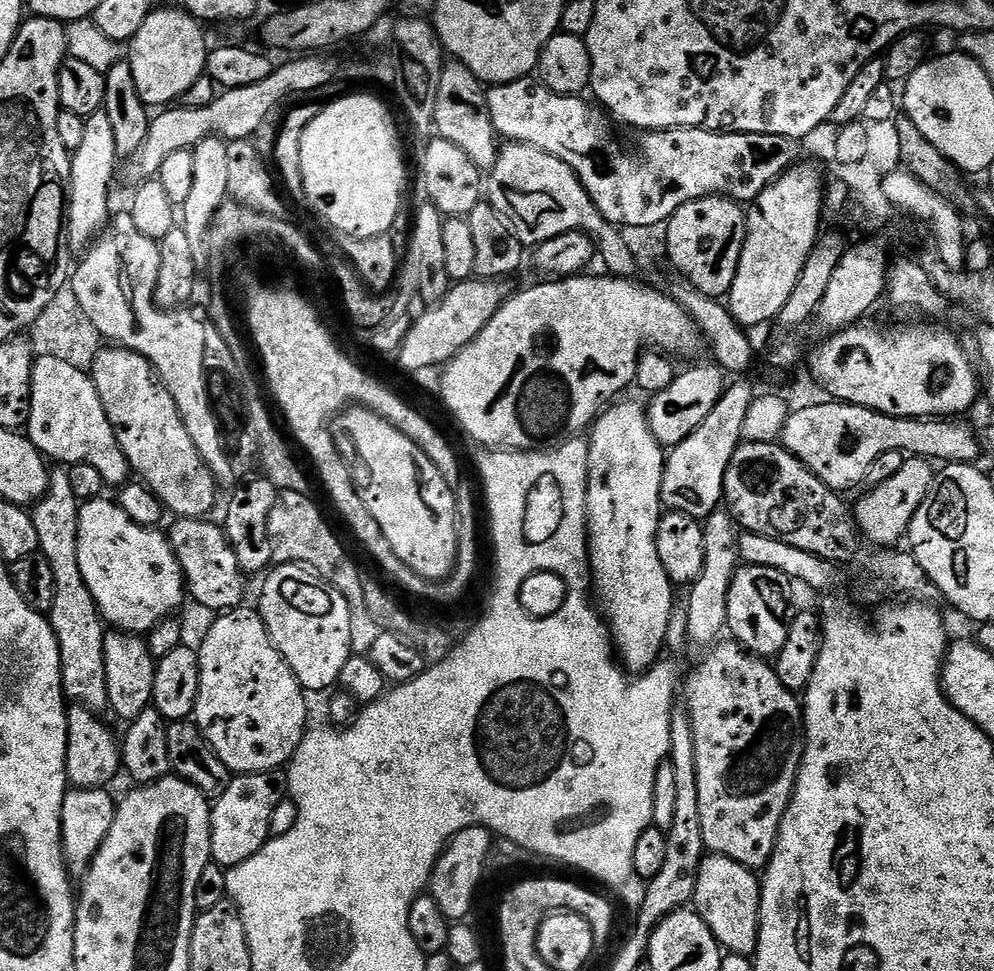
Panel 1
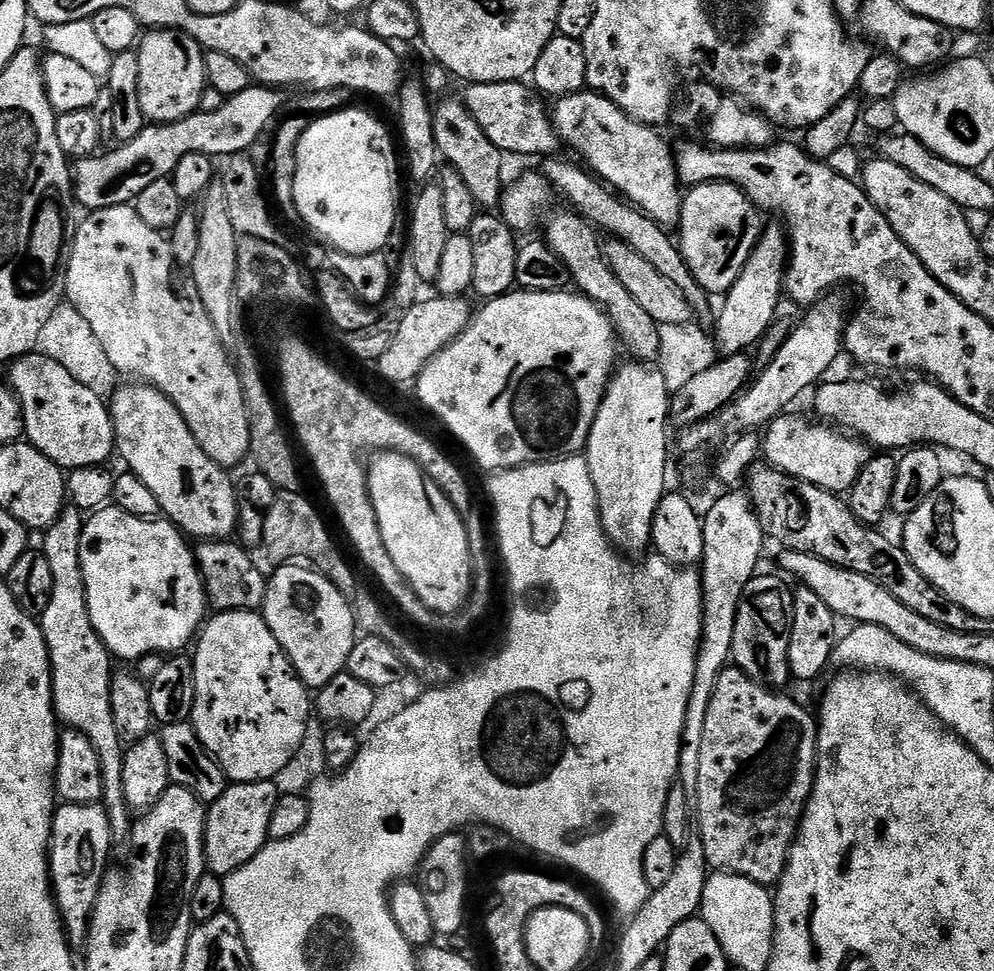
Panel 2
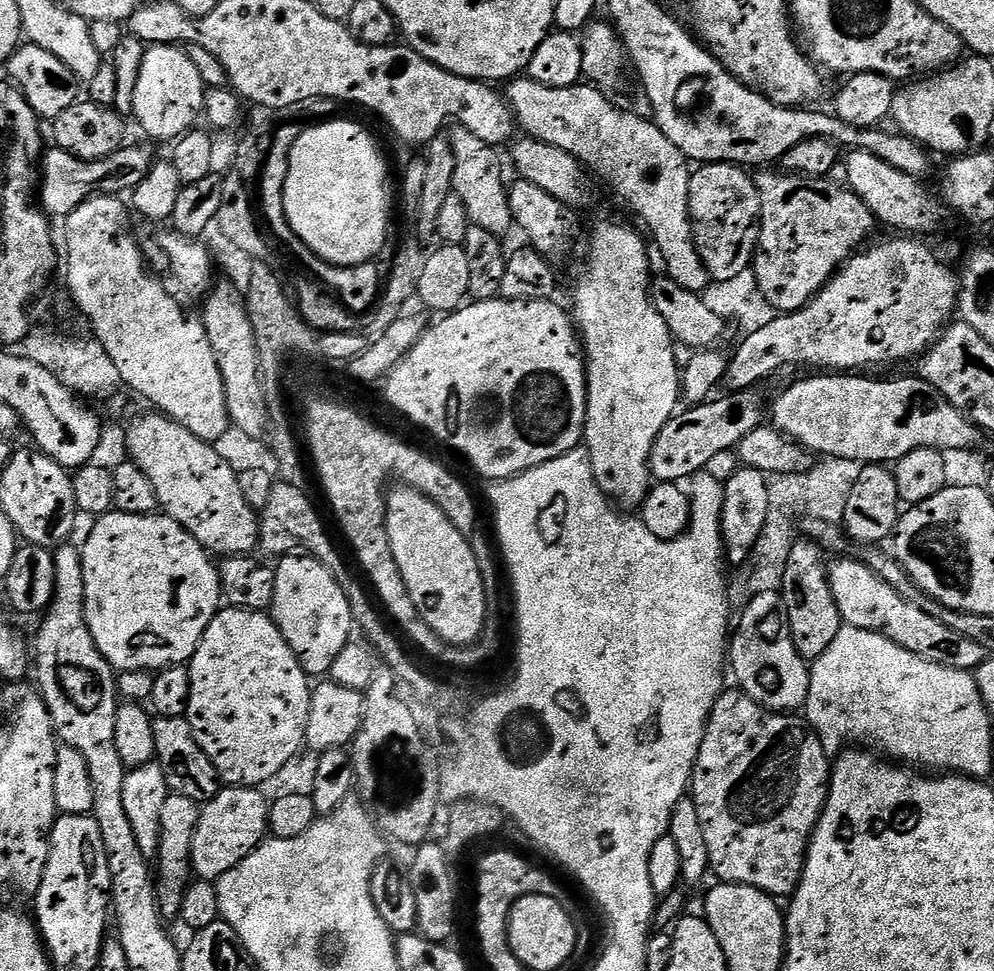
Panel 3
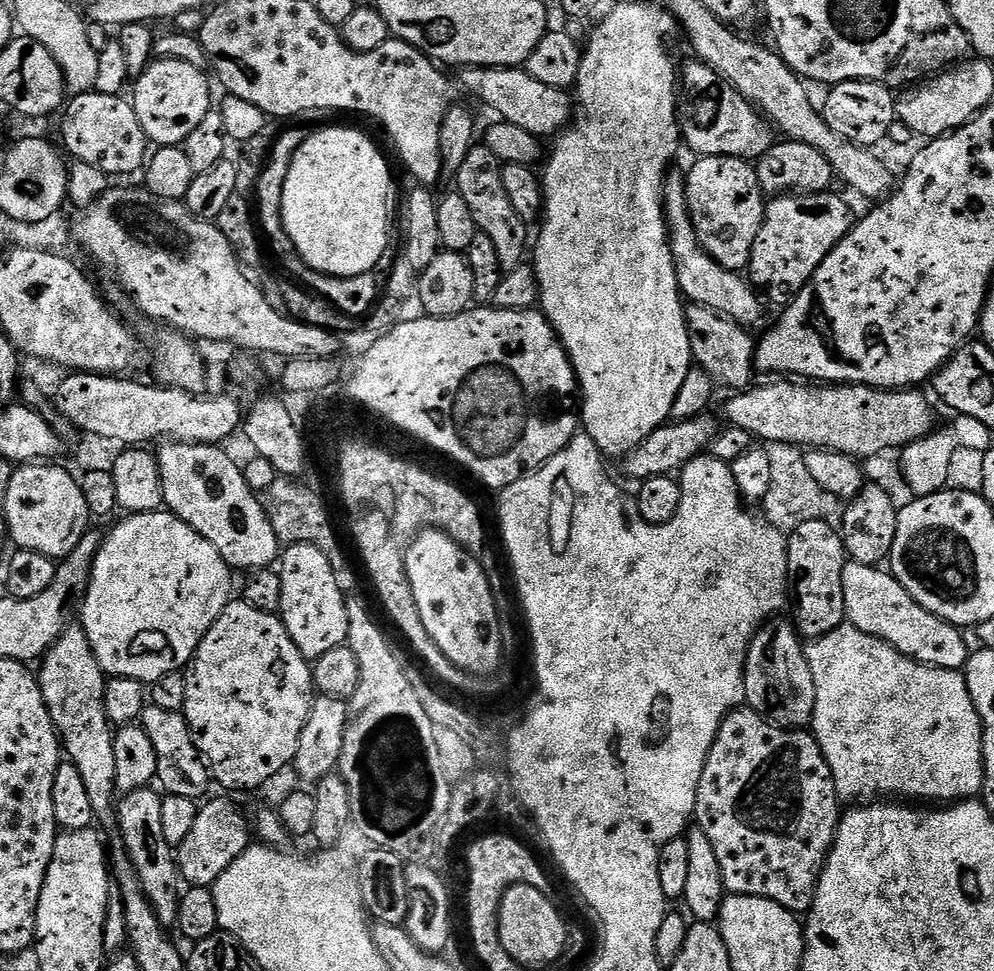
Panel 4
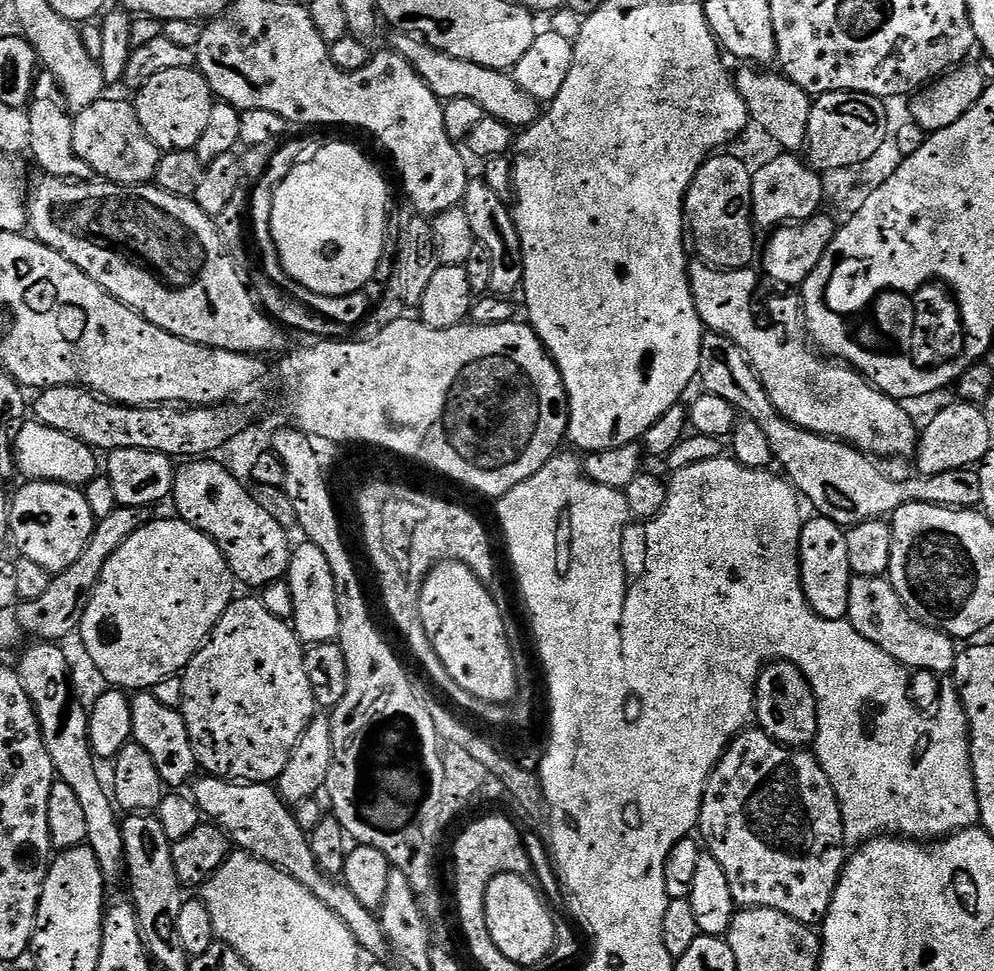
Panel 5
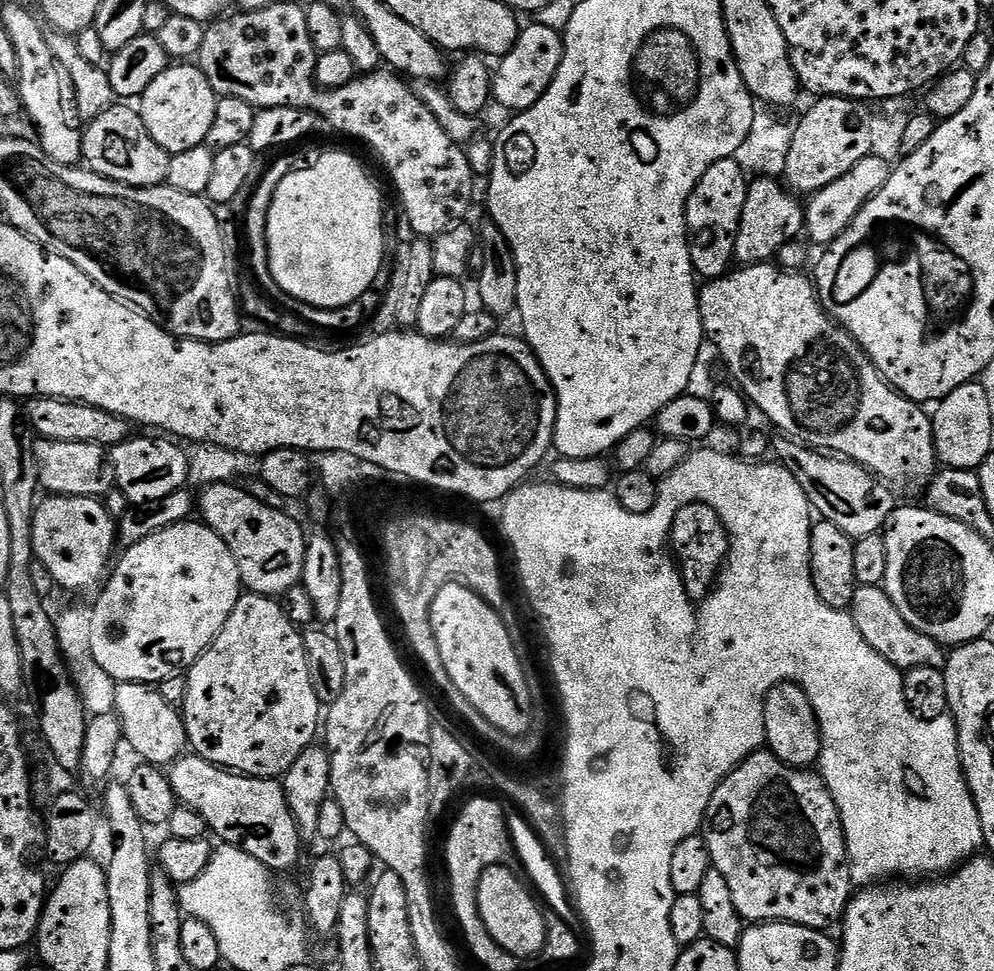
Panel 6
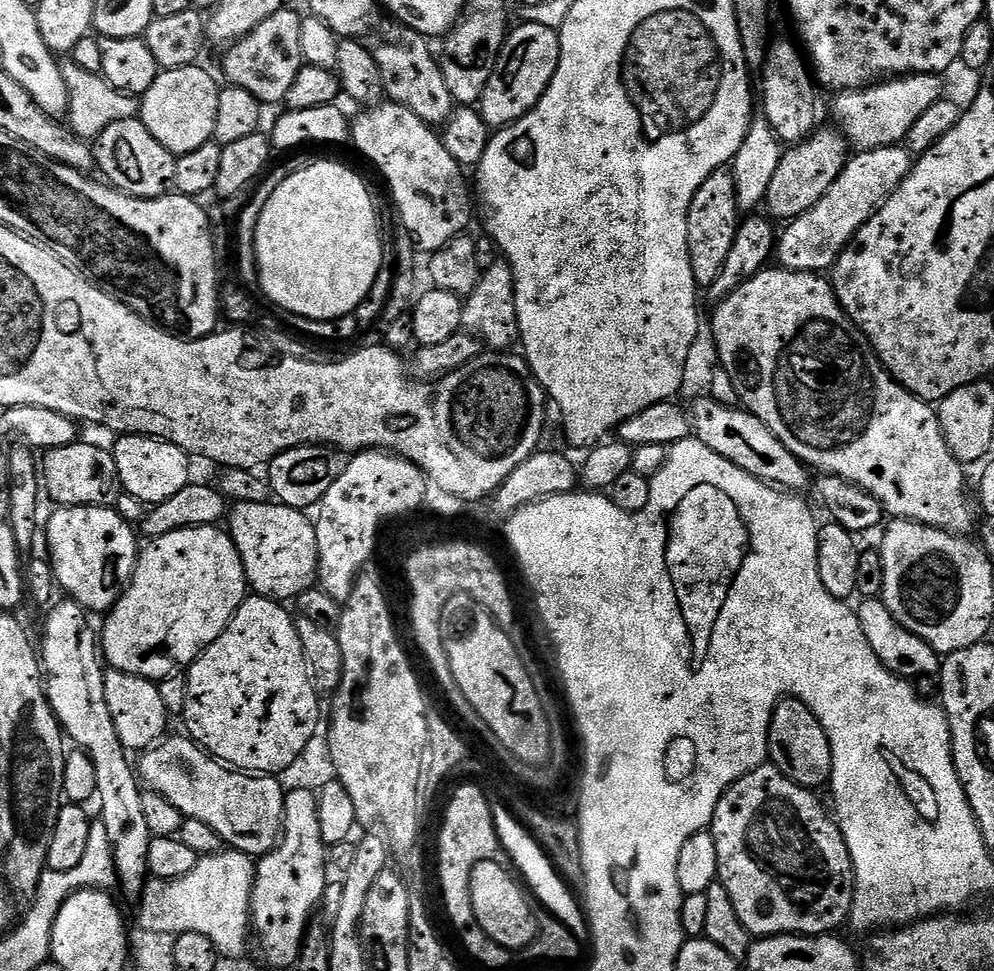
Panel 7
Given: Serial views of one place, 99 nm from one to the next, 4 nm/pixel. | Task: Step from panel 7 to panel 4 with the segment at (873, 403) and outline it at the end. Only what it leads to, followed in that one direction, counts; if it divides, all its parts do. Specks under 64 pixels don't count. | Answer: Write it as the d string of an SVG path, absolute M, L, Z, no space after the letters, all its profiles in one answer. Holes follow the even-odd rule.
M669 175L664 182L664 218L668 221L668 245L672 251L681 297L697 308L714 310L741 326L753 326L752 324L758 323L760 304L756 301L757 293L753 285L741 273L726 270L721 264L714 262L714 258L710 258L710 254L706 254L706 250L700 244L698 234L692 225L692 216L688 213L683 175Z

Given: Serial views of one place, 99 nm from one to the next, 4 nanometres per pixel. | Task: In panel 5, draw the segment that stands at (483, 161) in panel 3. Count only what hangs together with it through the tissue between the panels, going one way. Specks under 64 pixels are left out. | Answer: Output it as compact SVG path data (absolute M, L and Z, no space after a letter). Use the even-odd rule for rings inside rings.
M469 179L462 207L470 218L470 227L474 230L479 247L484 249L490 265L491 295L512 298L521 291L524 282L524 251L518 238L513 209L509 205L507 208L503 198L491 187L495 188L487 179Z

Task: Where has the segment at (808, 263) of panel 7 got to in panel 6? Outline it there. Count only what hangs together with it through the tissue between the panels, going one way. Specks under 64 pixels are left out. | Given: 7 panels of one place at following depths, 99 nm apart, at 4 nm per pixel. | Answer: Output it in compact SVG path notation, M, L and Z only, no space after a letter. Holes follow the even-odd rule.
M873 154L862 158L862 162L858 162L850 174L842 174L838 182L830 182L830 186L822 191L811 193L809 200L812 201L806 204L806 236L819 246L832 244L854 222L862 206L866 206L866 202L870 202L870 198L874 198L882 186L886 186L892 170L891 163L887 164L879 154Z

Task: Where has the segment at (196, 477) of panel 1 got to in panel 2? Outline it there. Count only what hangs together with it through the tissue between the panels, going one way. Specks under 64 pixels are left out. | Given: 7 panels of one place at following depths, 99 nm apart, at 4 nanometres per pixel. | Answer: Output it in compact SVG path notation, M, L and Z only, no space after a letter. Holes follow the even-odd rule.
M124 382L117 387L110 397L112 425L116 435L115 451L125 460L127 471L133 472L155 496L161 513L171 520L181 532L189 537L197 536L197 541L222 540L231 537L238 528L238 497L233 477L198 446L194 434L190 434L190 426L186 426L186 418L174 406L166 394L143 382Z

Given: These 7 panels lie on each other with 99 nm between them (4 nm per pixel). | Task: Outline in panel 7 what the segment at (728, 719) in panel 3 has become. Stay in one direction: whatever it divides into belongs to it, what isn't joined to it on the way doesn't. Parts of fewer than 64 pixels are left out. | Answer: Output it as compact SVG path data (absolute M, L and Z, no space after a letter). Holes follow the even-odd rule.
M765 762L760 768L755 768L750 774L738 778L734 786L722 794L718 806L714 810L714 818L710 825L710 831L714 838L714 846L718 846L718 882L730 894L730 902L734 902L734 911L738 914L738 922L746 926L746 930L753 938L766 936L823 936L837 931L840 923L849 919L852 910L852 896L856 893L856 879L852 869L850 850L840 833L839 823L820 805L820 800L815 791L810 788L798 786L786 774L776 769L775 764Z

